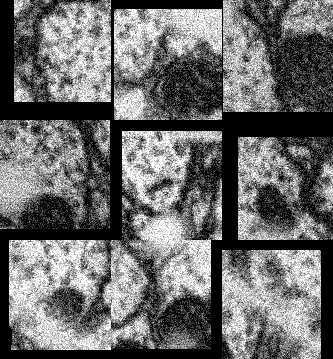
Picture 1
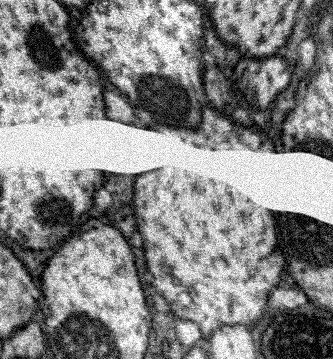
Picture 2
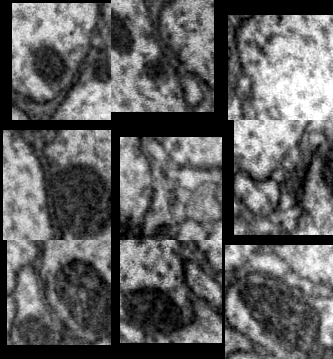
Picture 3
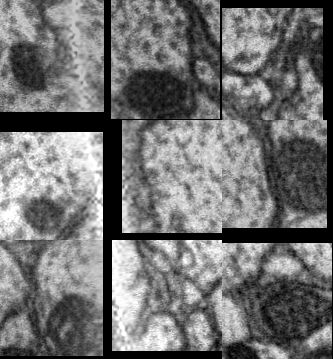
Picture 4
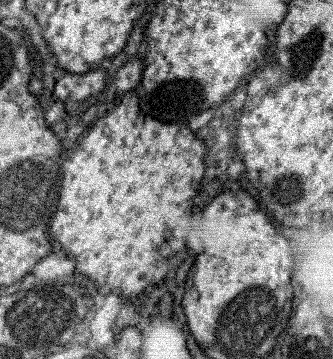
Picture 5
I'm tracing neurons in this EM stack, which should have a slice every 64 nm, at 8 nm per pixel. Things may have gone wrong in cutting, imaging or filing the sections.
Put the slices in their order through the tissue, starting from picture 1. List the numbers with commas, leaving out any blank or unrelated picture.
1, 2, 4, 5, 3

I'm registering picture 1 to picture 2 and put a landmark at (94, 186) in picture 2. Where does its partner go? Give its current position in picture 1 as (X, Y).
(98, 271)

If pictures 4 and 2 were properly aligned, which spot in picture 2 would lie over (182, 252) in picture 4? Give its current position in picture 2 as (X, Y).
(181, 292)

